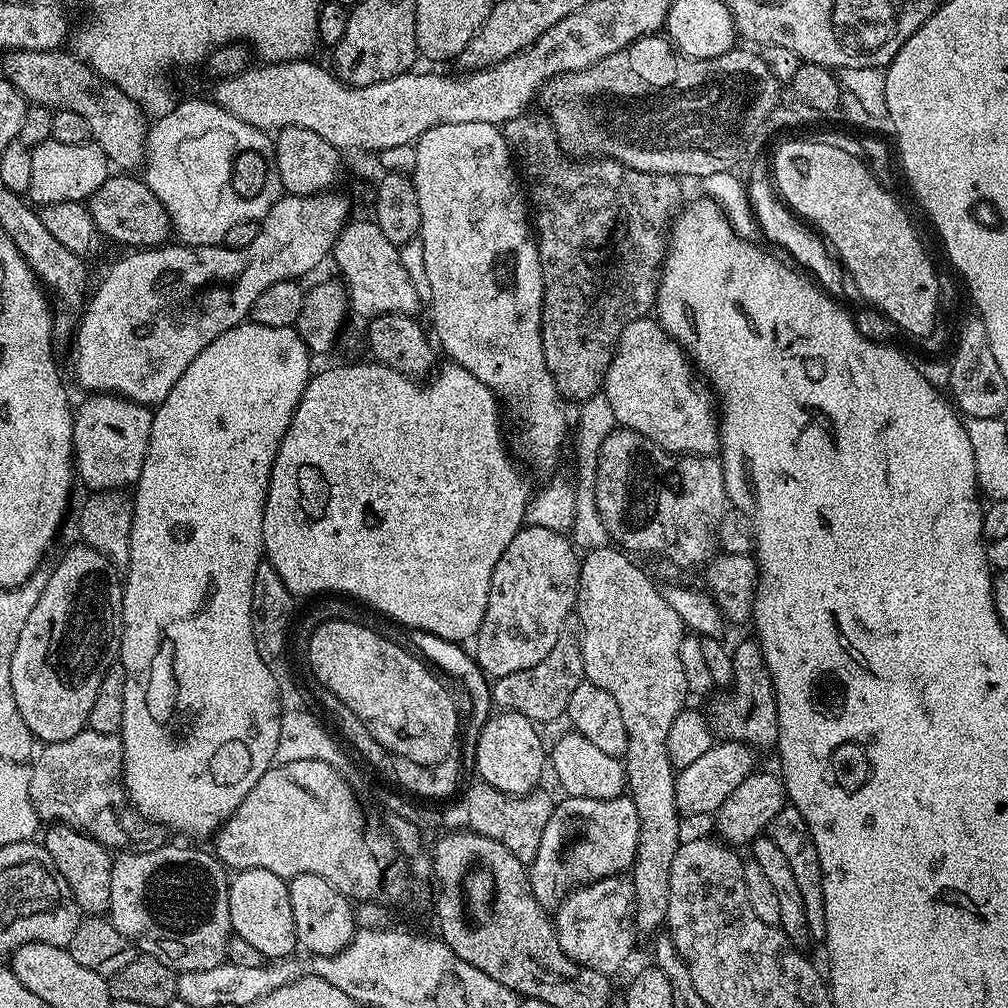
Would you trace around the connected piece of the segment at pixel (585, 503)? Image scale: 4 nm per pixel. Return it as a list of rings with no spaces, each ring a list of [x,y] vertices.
[[[604,395],[591,396],[583,401],[576,412],[576,474],[574,473],[574,520],[570,531],[570,539],[581,553],[587,554],[594,550],[609,547],[606,522],[602,522],[602,514],[598,514],[598,462],[602,442],[618,425],[614,418],[614,410],[610,407],[610,398]]]

